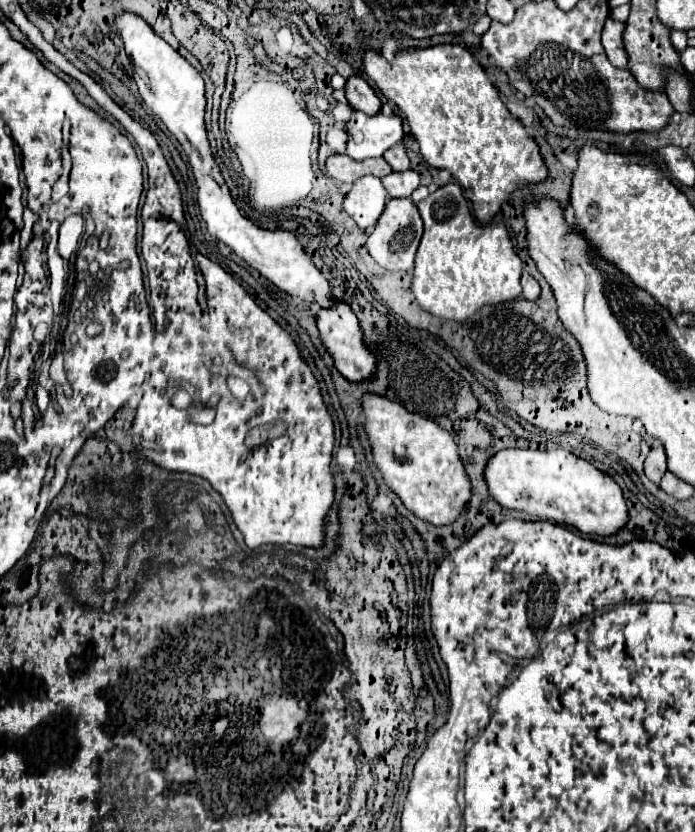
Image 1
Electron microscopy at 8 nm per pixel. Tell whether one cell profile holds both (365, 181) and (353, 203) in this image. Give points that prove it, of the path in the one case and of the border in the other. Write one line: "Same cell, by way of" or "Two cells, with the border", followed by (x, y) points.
Same cell, by way of (359, 192)

